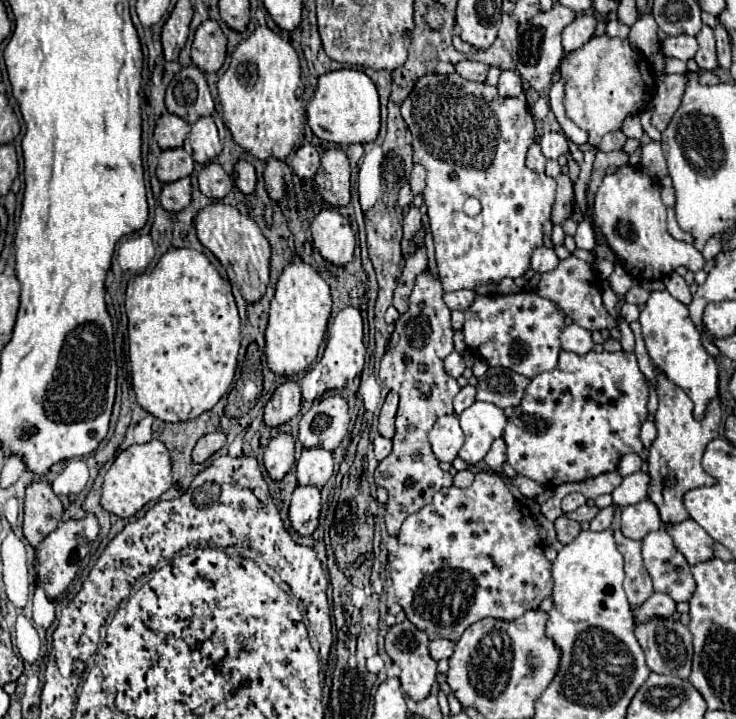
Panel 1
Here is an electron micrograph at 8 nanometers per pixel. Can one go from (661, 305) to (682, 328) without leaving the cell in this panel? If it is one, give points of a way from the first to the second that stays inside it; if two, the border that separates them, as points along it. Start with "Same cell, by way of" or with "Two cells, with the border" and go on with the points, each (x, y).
Same cell, by way of (672, 315)

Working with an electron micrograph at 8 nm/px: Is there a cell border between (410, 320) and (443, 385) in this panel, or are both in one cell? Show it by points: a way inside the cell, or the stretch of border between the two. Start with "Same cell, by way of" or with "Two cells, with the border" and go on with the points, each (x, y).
Same cell, by way of (430, 350)

